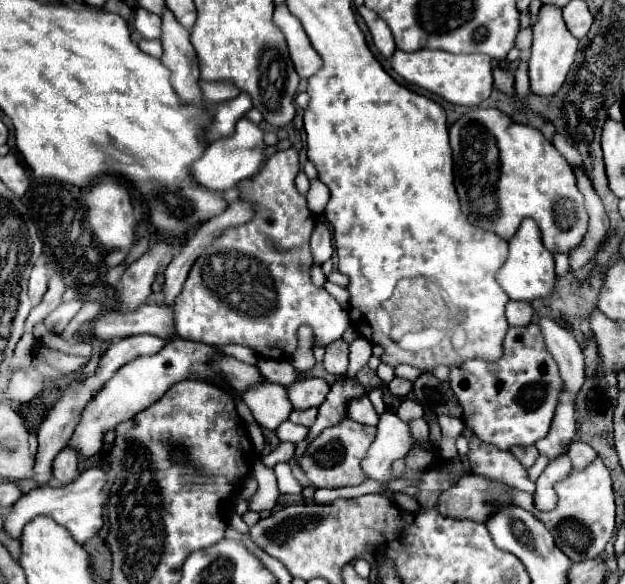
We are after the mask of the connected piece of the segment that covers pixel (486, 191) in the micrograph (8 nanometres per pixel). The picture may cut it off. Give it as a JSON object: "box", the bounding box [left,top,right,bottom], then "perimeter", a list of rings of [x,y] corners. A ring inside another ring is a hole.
{"box":[450,107,588,253],"perimeter":[[[470,107],[468,111],[472,113],[464,113],[450,127],[454,185],[468,221],[510,241],[522,219],[532,217],[550,253],[576,249],[588,233],[588,215],[568,161],[536,127],[510,121],[498,109]]]}

